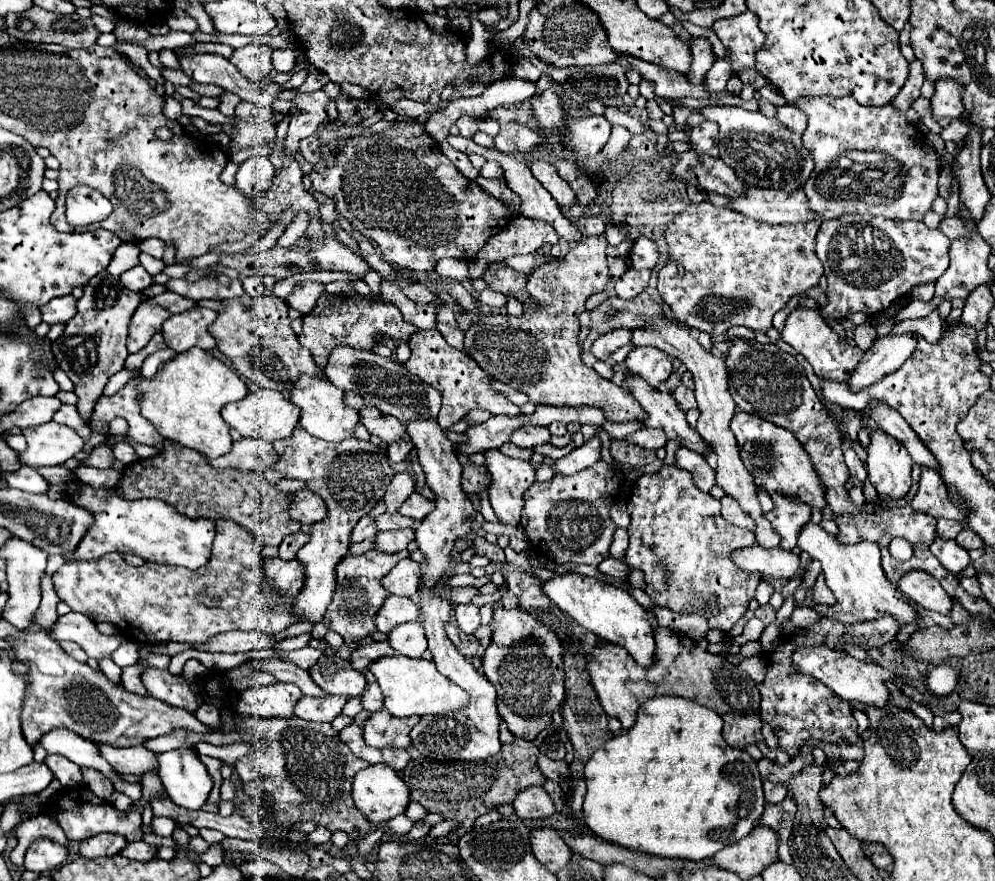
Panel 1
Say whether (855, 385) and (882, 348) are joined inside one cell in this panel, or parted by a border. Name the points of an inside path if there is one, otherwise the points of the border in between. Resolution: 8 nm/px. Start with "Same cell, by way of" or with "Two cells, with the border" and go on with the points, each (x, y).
Same cell, by way of (860, 380)

